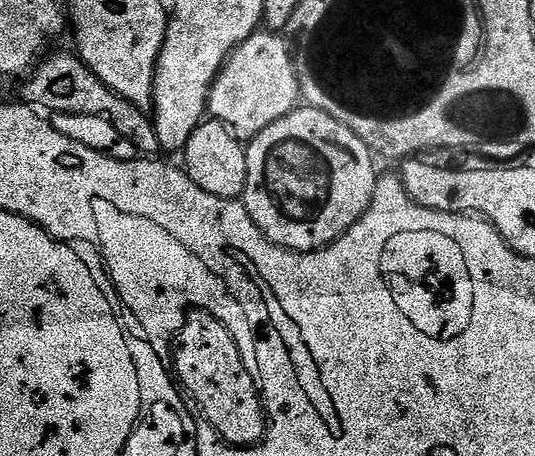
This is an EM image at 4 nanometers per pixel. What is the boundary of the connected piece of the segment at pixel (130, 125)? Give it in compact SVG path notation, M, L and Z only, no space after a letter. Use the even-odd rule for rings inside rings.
M60 51L49 59L41 58L31 72L32 80L24 87L23 98L29 104L48 111L61 111L64 115L85 115L88 119L105 119L122 138L137 147L139 154L152 157L161 150L153 116L145 108L136 107L118 93L111 91L88 66L79 54Z

